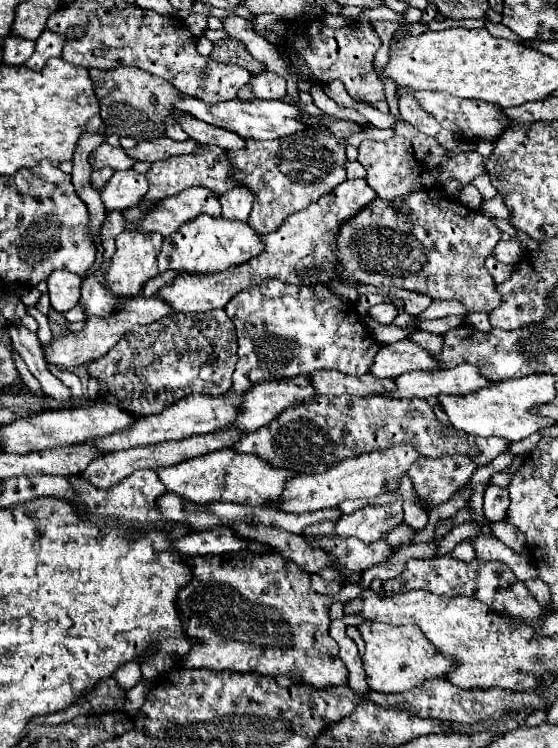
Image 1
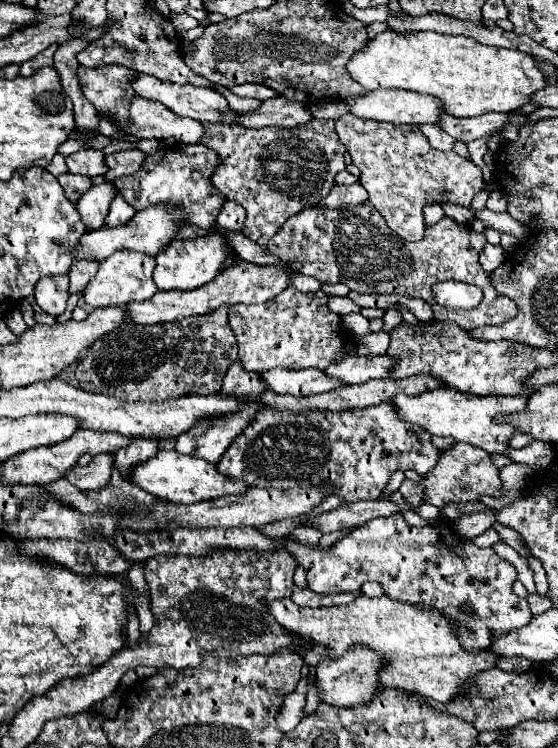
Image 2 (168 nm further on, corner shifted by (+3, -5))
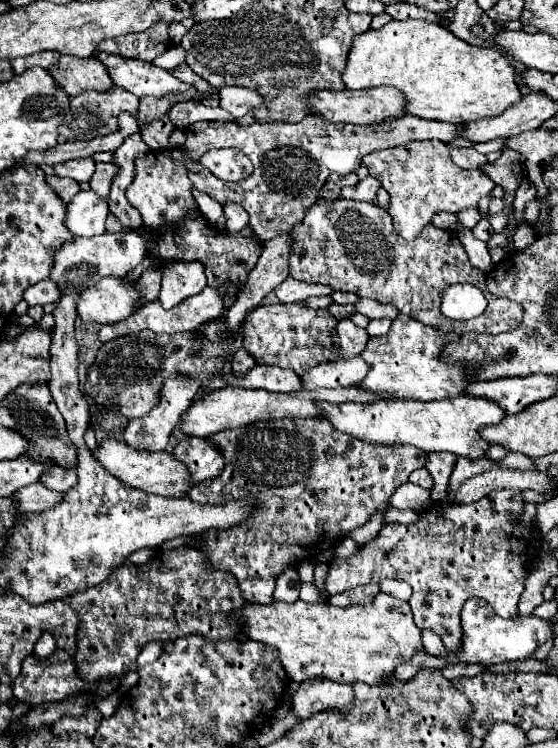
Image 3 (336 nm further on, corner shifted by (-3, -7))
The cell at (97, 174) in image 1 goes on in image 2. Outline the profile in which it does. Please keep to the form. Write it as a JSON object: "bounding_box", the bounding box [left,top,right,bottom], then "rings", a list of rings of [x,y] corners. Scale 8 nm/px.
{"bounding_box":[59,173,93,203],"rings":[[[65,173],[59,177],[61,187],[65,189],[65,195],[69,197],[69,201],[75,203],[75,193],[83,195],[93,187],[93,179],[85,177],[85,175],[73,175],[73,173]]]}

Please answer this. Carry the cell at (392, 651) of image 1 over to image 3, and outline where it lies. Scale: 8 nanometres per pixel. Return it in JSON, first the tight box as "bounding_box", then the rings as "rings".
{"bounding_box":[293,679,353,721],"rings":[[[307,679],[293,695],[293,713],[299,721],[309,719],[319,711],[343,709],[353,699],[353,687],[329,679]]]}

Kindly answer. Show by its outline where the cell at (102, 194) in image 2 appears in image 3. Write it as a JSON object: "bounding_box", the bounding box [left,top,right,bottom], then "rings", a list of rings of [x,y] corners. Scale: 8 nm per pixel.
{"bounding_box":[67,191,109,237],"rings":[[[79,191],[67,203],[67,229],[75,237],[93,237],[105,233],[105,219],[109,207],[107,201],[101,199],[93,191]]]}

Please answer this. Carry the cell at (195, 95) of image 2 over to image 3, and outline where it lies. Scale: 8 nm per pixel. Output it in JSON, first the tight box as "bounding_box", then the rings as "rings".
{"bounding_box":[97,53,191,97],"rings":[[[99,53],[97,59],[107,67],[107,73],[117,87],[131,91],[137,97],[163,97],[165,93],[183,93],[191,89],[191,85],[177,81],[169,71],[147,61],[123,59],[123,55],[113,53]]]}

